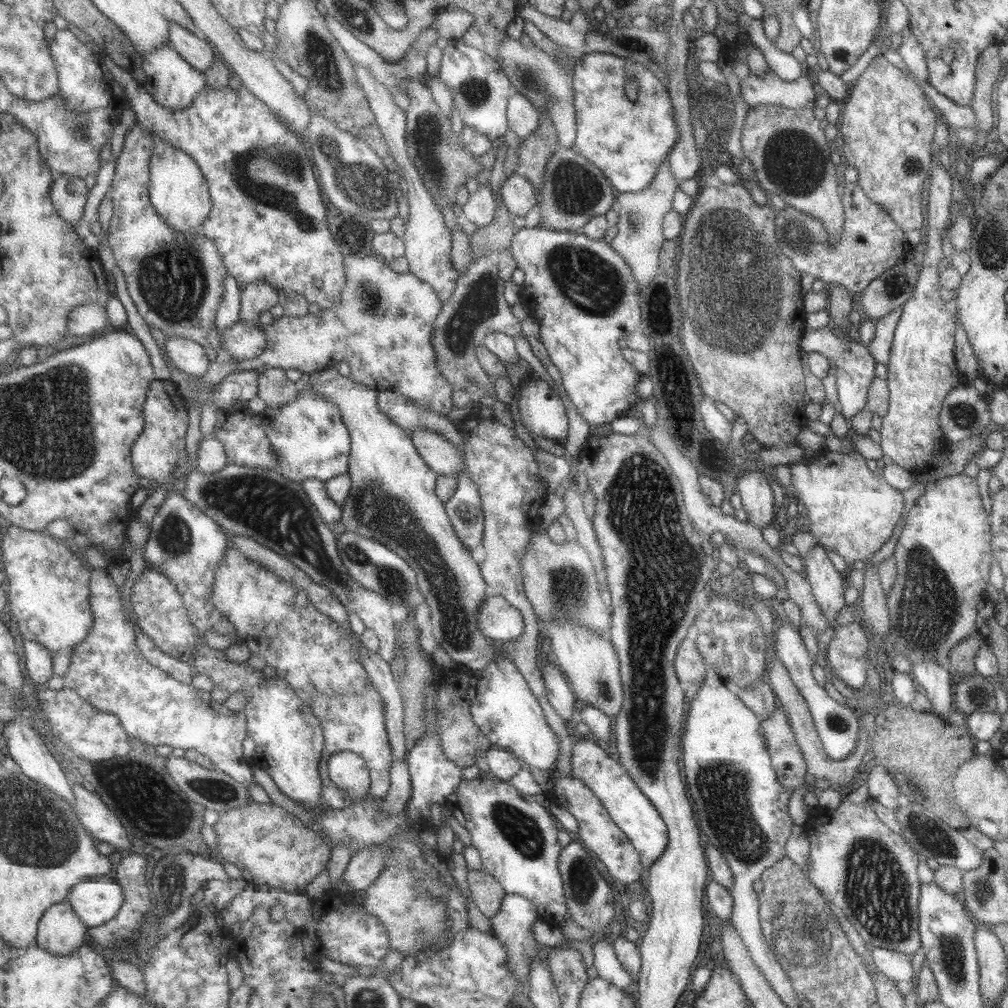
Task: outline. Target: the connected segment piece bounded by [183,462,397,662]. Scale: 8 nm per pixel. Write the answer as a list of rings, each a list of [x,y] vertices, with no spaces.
[[[198,462],[193,466],[191,476],[187,476],[185,480],[183,494],[189,501],[203,509],[205,514],[216,519],[229,534],[235,533],[257,540],[262,546],[267,546],[279,555],[291,559],[295,566],[313,577],[313,581],[332,590],[333,594],[339,598],[349,612],[359,614],[359,618],[364,620],[367,628],[377,633],[380,638],[380,655],[387,662],[395,659],[397,625],[395,625],[395,618],[391,616],[393,603],[381,593],[365,588],[349,572],[340,556],[339,536],[335,536],[331,526],[325,522],[323,516],[309,498],[307,491],[305,491],[302,481],[291,480],[282,475],[279,470],[239,466],[231,463],[225,466],[223,470],[215,472],[215,474],[207,474],[201,470]]]

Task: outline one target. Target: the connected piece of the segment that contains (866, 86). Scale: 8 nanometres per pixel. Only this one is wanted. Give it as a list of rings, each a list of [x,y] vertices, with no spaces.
[[[883,54],[871,59],[842,103],[839,132],[843,139],[843,156],[847,160],[847,166],[855,167],[858,178],[856,183],[863,189],[863,193],[891,215],[903,232],[917,230],[923,222],[921,186],[925,176],[931,171],[931,144],[937,115],[923,89],[916,84],[915,78],[909,78],[908,74],[891,65]]]

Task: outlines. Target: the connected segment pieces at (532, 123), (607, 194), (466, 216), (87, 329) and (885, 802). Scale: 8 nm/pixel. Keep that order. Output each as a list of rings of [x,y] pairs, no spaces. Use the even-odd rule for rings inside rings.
[[[514,92],[509,100],[508,121],[510,128],[522,139],[531,136],[541,126],[540,110],[525,94]]]
[[[561,147],[549,160],[541,191],[541,218],[537,226],[583,233],[589,218],[605,214],[612,206],[613,190],[607,177],[575,148]]]
[[[487,183],[480,185],[463,206],[462,219],[484,228],[495,220],[497,209],[497,199],[493,196],[491,184]]]
[[[86,303],[74,309],[70,314],[68,328],[73,336],[100,337],[105,330],[110,330],[108,312],[98,303]]]
[[[871,764],[867,776],[862,774],[862,780],[866,784],[867,795],[873,798],[876,804],[883,806],[885,809],[895,811],[902,801],[893,780],[889,778],[887,770],[881,766]]]

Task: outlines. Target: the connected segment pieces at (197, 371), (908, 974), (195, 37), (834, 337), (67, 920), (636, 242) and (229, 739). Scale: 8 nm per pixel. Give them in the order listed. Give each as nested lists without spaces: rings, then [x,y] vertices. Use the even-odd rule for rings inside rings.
[[[174,337],[165,343],[167,356],[183,372],[193,377],[201,377],[211,366],[207,350],[189,338]]]
[[[870,947],[869,950],[878,972],[902,987],[913,983],[916,972],[911,967],[909,955],[877,947]]]
[[[175,22],[171,24],[171,43],[193,67],[202,72],[206,72],[218,58],[214,46],[207,38]]]
[[[825,327],[817,330],[804,330],[799,338],[798,346],[805,353],[818,353],[827,358],[835,366],[835,384],[837,390],[838,408],[846,421],[866,407],[867,388],[874,378],[875,359],[856,339],[855,334],[843,336],[835,327]]]
[[[69,898],[55,903],[41,919],[37,944],[55,955],[77,952],[87,940],[89,927],[75,913]]]
[[[665,158],[659,164],[652,182],[649,182],[649,186],[645,190],[619,192],[615,198],[615,202],[619,205],[617,232],[608,243],[625,259],[634,278],[636,278],[636,282],[638,282],[638,290],[640,287],[645,288],[653,277],[660,272],[658,256],[664,241],[662,220],[665,213],[671,209],[672,198],[678,189],[677,184],[677,180],[673,178],[673,174],[669,170],[669,160]]]
[[[109,567],[91,571],[91,606],[93,607],[93,626],[89,636],[73,650],[69,672],[63,677],[63,684],[87,699],[93,706],[105,712],[116,714],[130,737],[143,740],[152,746],[171,746],[172,748],[197,750],[215,762],[217,768],[229,774],[234,780],[247,787],[256,784],[249,759],[245,758],[243,742],[249,736],[247,714],[243,710],[232,712],[223,703],[213,700],[212,694],[199,690],[193,684],[177,680],[173,675],[161,670],[139,650],[137,632],[125,613],[120,586],[117,585]]]

